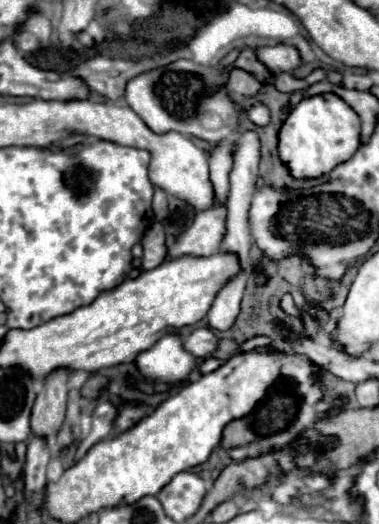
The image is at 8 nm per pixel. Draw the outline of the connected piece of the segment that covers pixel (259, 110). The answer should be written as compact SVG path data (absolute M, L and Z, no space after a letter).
M254 103L254 105L248 109L248 117L252 119L254 125L262 127L262 125L266 125L266 123L270 121L270 111L268 111L268 107L266 107L264 103Z

